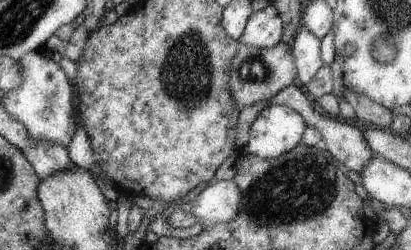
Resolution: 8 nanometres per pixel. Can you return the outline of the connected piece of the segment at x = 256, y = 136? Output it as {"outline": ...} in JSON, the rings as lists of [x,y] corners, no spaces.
{"outline":[[[268,104],[252,122],[248,144],[243,152],[263,160],[279,158],[298,146],[304,122],[295,109]]]}

